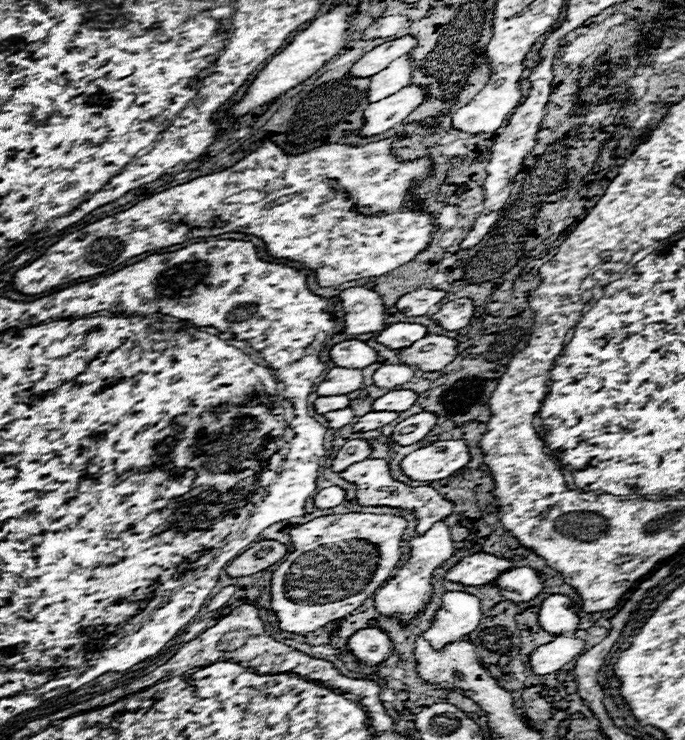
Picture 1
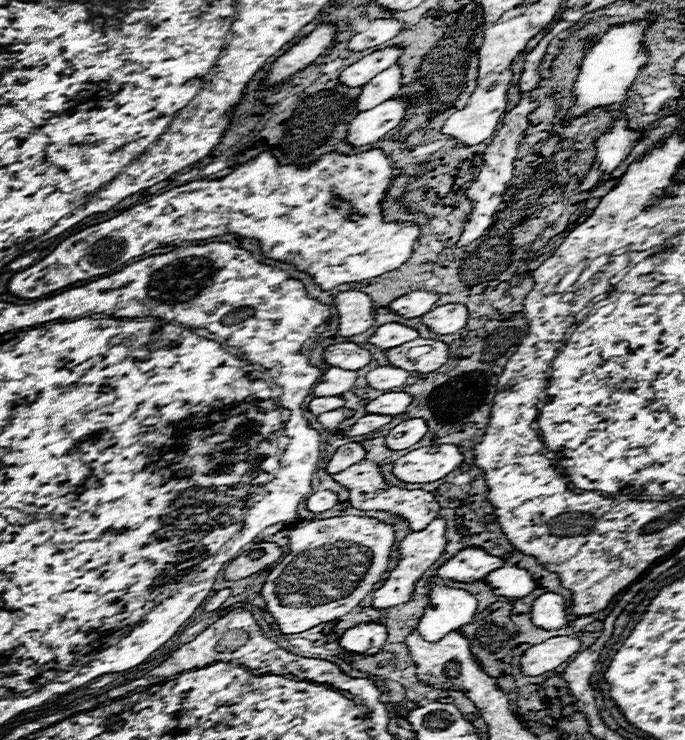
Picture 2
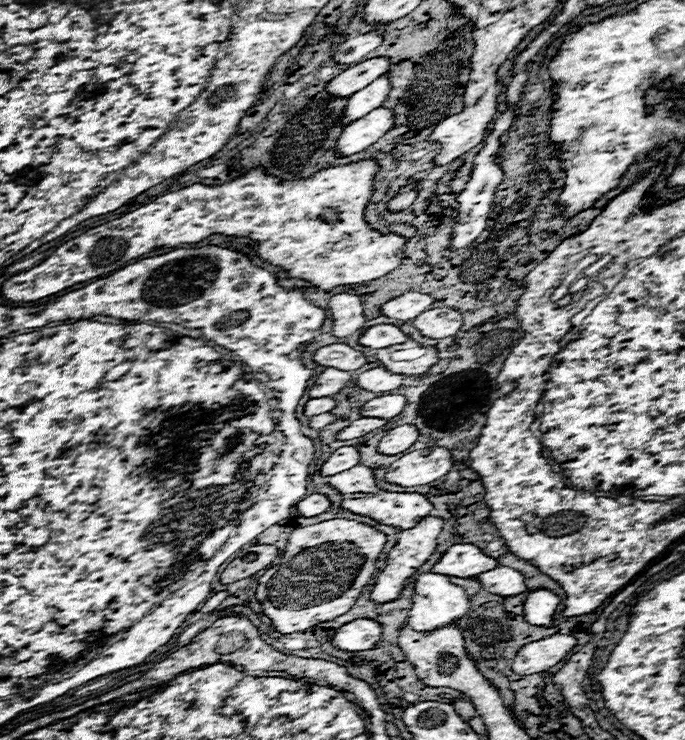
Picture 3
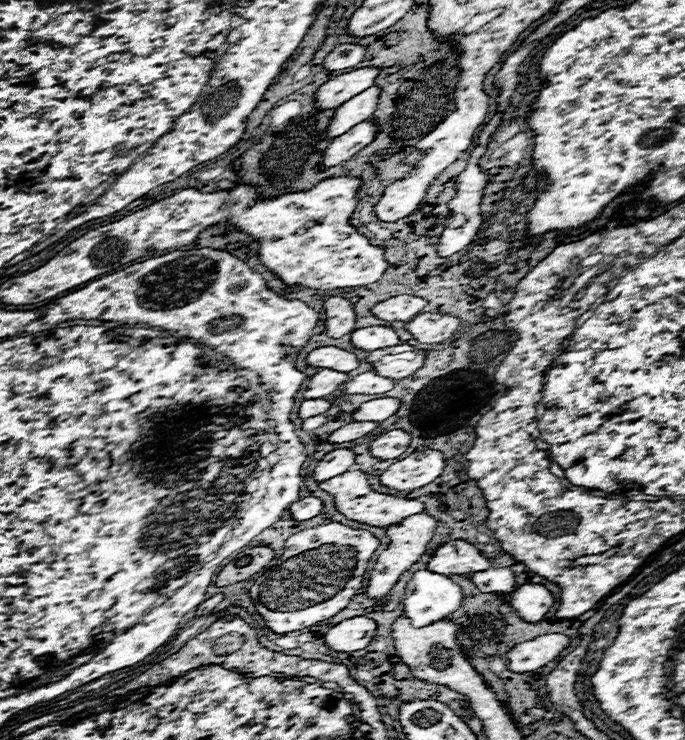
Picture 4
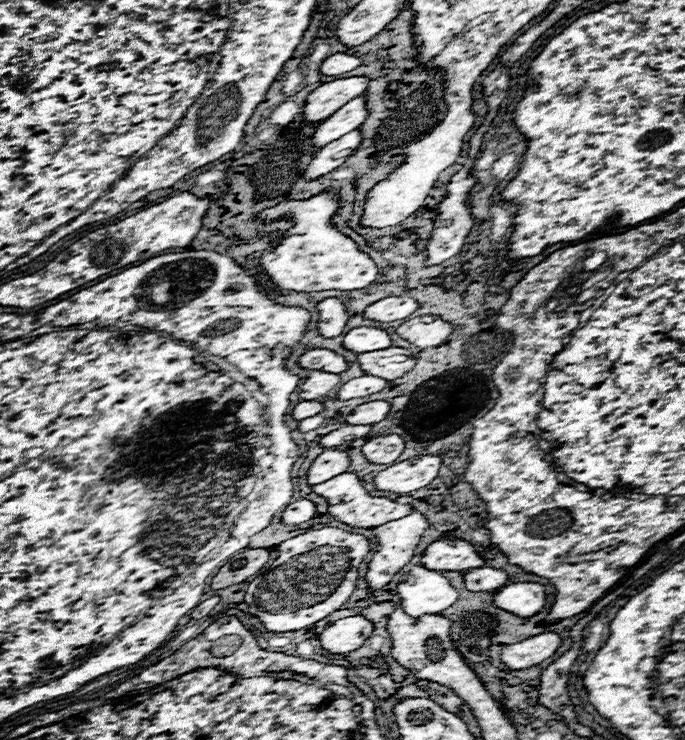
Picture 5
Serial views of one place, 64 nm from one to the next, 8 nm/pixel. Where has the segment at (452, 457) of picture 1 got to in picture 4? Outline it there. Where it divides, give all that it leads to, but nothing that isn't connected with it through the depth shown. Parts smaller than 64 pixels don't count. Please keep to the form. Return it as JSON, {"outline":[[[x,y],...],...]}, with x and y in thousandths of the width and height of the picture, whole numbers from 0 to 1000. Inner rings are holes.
{"outline":[[[642,608],[604,611],[587,622],[578,622],[561,635],[555,651],[575,662],[607,662],[634,651],[651,630],[651,619]]]}

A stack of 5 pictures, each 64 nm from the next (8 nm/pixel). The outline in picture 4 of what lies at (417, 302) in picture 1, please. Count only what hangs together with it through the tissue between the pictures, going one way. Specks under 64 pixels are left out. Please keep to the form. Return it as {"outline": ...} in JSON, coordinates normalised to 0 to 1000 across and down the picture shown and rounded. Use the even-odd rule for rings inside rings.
{"outline":[[[587,397],[587,400],[575,400],[575,403],[566,403],[555,411],[549,411],[543,416],[543,424],[549,430],[558,430],[558,432],[584,432],[584,435],[599,435],[607,424],[616,422],[616,416],[622,414],[625,408],[613,400],[604,400],[604,397]]]}

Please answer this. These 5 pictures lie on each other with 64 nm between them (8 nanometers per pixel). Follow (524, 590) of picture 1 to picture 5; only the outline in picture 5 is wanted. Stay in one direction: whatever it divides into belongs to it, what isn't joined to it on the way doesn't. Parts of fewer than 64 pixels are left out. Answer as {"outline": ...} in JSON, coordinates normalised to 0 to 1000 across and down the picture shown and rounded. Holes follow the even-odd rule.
{"outline":[[[695,768],[677,776],[677,789],[683,797],[695,800],[724,800],[742,789],[742,776],[730,768]]]}

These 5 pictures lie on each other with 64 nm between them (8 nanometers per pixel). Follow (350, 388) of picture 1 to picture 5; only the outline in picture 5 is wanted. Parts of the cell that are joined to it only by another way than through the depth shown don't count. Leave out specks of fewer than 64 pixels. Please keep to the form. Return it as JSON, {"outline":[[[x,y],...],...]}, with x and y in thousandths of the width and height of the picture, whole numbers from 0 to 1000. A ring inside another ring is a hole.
{"outline":[[[455,500],[450,505],[450,511],[441,516],[438,538],[441,541],[464,541],[464,538],[473,538],[493,519],[496,519],[496,508],[493,505],[470,503],[470,500]]]}

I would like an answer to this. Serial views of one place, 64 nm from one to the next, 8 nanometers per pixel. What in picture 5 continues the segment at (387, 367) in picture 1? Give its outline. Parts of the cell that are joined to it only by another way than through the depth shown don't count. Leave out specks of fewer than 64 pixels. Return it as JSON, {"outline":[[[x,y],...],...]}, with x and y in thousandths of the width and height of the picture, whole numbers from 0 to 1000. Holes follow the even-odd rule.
{"outline":[[[523,508],[523,511],[514,511],[511,516],[505,516],[491,538],[493,541],[511,541],[511,538],[526,538],[526,535],[540,535],[540,532],[549,532],[549,530],[558,530],[561,524],[566,522],[566,514],[561,511],[552,511],[552,508]]]}

